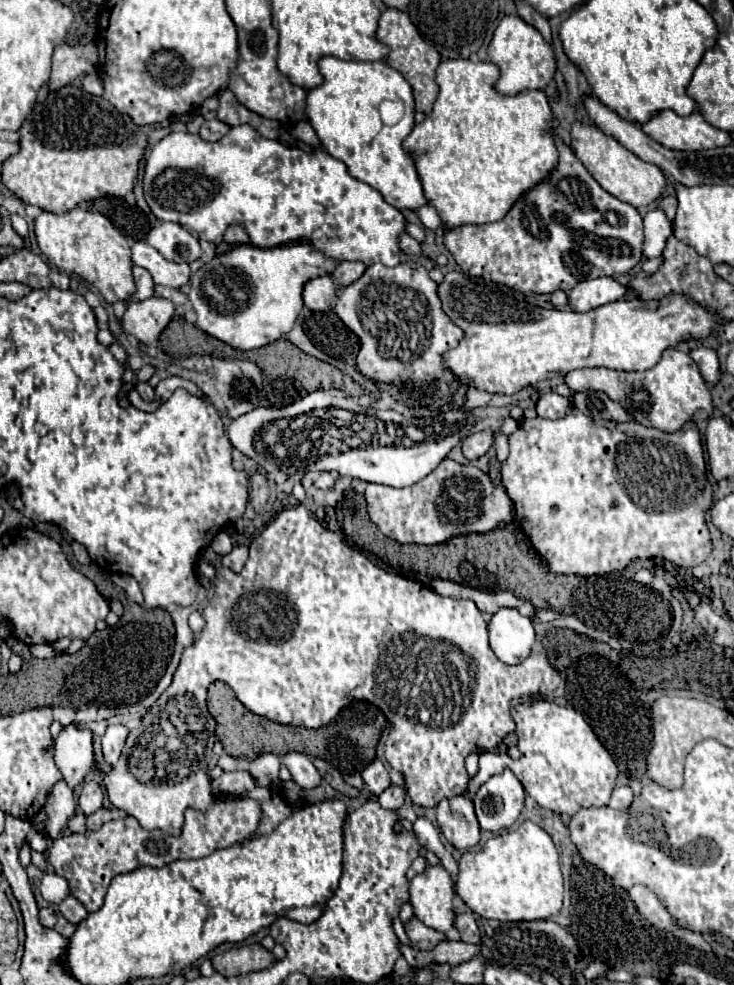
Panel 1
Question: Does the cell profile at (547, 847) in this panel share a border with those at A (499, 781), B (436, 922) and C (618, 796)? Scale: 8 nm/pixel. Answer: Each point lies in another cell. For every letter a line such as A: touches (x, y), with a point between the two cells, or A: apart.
A: touches (504, 830)
B: touches (454, 890)
C: apart

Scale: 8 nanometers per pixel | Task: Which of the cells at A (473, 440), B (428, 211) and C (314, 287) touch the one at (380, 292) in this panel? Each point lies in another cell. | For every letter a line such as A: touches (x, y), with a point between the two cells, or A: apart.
A: apart
B: apart
C: touches (334, 299)

